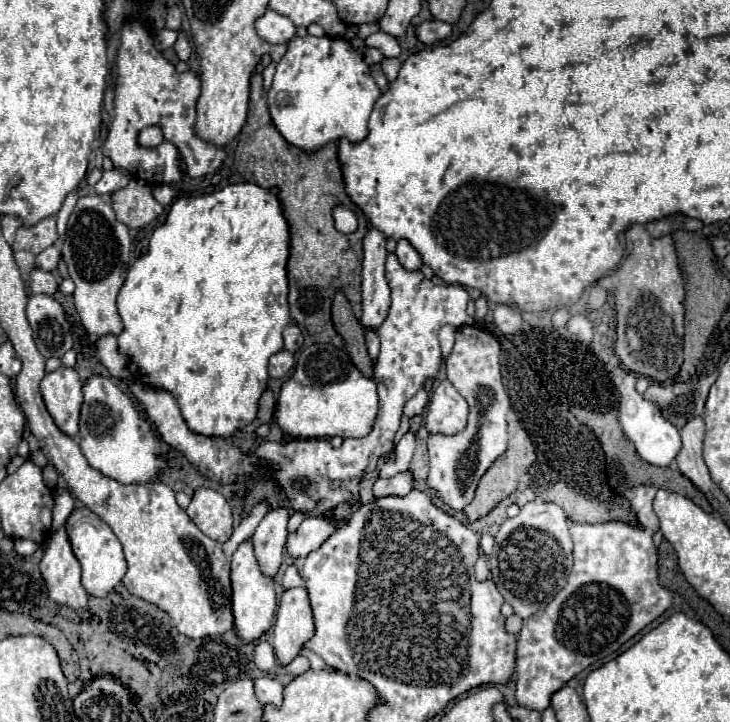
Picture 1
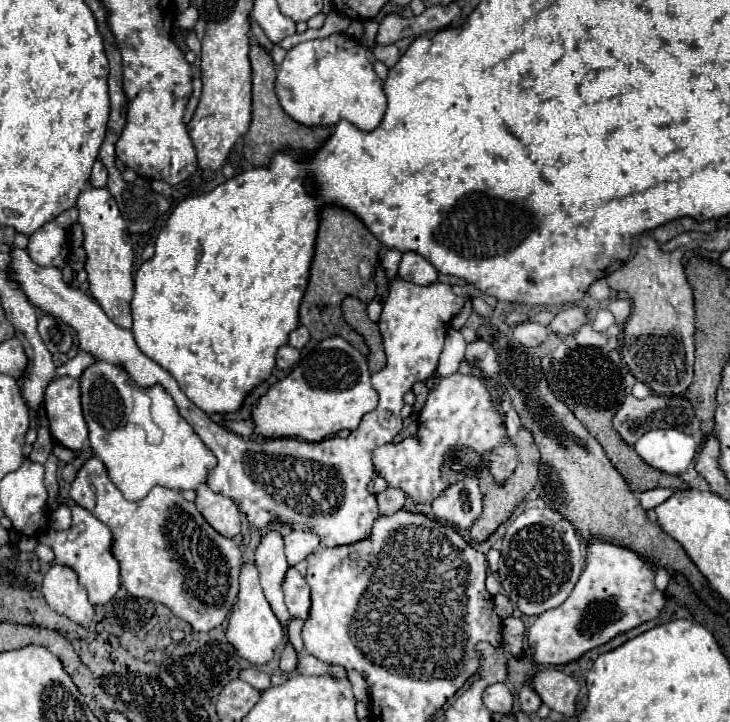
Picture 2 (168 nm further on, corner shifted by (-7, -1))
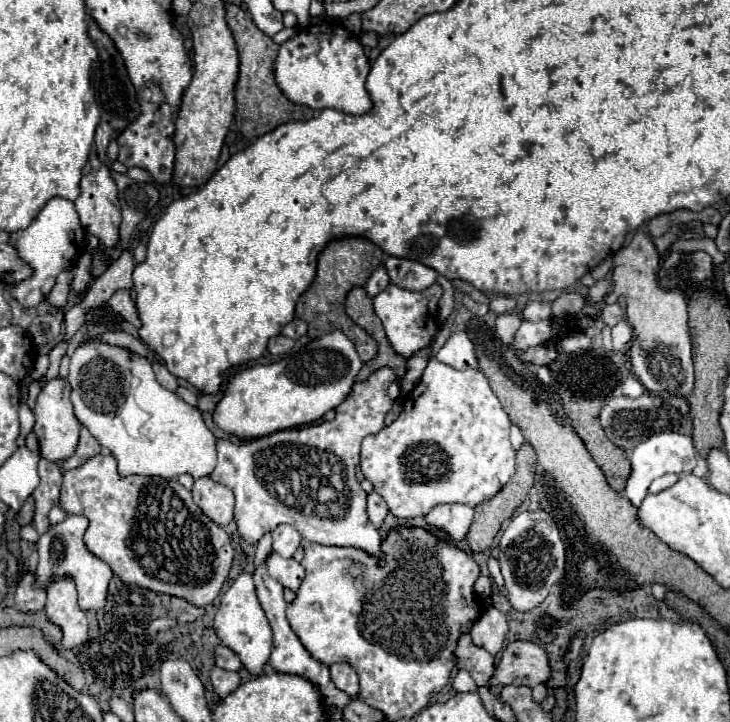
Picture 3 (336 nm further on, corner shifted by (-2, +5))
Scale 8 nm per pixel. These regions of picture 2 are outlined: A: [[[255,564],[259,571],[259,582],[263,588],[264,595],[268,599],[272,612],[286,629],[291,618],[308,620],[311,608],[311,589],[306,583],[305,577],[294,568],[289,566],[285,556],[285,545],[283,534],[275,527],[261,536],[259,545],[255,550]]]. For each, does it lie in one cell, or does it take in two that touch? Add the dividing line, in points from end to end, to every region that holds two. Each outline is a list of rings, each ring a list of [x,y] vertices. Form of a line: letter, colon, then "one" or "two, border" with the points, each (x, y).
A: two, border (291, 567), (285, 573), (282, 585), (285, 606), (291, 617)

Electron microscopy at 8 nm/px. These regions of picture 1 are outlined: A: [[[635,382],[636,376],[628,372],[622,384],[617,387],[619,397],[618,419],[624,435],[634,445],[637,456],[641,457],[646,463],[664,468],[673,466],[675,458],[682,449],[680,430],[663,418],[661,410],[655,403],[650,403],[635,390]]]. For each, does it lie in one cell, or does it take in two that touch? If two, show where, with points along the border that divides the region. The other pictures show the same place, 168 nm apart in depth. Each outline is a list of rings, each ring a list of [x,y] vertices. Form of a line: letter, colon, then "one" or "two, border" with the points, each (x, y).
A: one

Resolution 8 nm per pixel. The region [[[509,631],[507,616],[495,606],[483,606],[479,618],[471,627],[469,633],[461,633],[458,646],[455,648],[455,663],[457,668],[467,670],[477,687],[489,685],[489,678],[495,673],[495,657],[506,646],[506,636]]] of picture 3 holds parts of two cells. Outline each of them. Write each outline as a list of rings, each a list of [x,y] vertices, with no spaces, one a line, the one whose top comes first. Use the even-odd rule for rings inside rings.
[[[483,606],[479,618],[471,627],[469,635],[476,646],[497,655],[506,646],[509,631],[507,616],[495,606]]]
[[[461,633],[454,655],[457,668],[467,670],[477,687],[490,687],[489,678],[495,673],[496,655],[476,646],[469,633]]]

